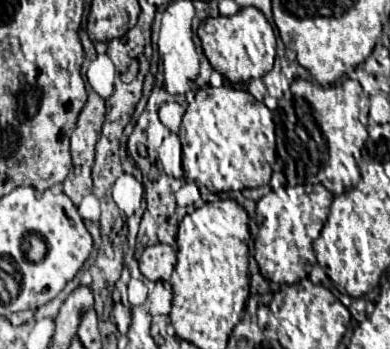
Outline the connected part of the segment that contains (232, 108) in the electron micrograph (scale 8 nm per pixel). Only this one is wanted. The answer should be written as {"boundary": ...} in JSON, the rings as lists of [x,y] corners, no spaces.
{"boundary":[[[233,87],[199,89],[193,101],[187,105],[177,133],[181,139],[185,179],[207,188],[211,193],[267,185],[271,179],[271,165],[277,161],[275,124],[272,118],[273,113],[264,103],[257,101],[247,91]]]}

